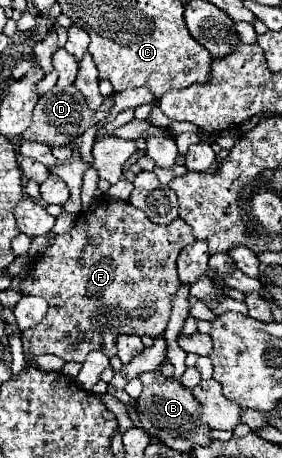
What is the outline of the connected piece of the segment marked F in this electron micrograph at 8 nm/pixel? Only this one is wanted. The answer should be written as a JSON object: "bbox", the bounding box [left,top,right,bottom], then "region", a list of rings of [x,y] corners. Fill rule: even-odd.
{"bbox":[19,198,195,364],"region":[[[99,198],[89,210],[81,210],[77,214],[77,222],[67,234],[57,236],[53,244],[43,254],[39,254],[29,276],[19,286],[23,296],[41,296],[49,304],[45,318],[37,326],[23,332],[23,352],[33,358],[41,354],[55,354],[63,360],[83,364],[85,356],[93,350],[101,350],[109,358],[117,356],[115,338],[119,334],[137,334],[151,338],[161,336],[171,316],[173,296],[181,284],[175,260],[179,252],[193,240],[195,238],[189,226],[181,218],[175,218],[171,224],[159,226],[129,202]]]}

